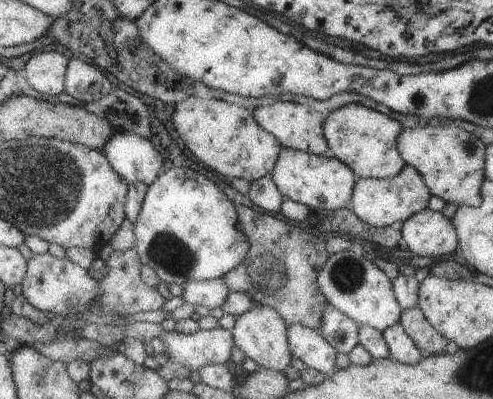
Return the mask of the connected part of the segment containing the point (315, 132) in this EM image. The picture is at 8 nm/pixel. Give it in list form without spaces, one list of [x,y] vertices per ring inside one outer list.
[[[277,101],[270,105],[259,106],[252,111],[257,125],[268,131],[281,144],[282,148],[301,150],[315,155],[329,155],[329,147],[323,137],[321,123],[325,121],[325,116],[317,113],[311,107],[293,102]]]

